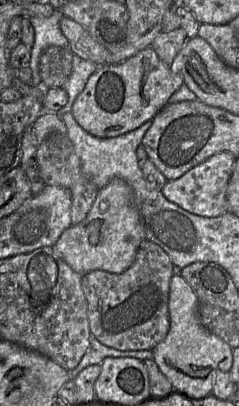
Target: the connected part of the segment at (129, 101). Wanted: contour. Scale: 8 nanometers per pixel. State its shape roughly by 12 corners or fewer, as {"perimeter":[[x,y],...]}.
{"perimeter":[[149,46],[99,67],[71,113],[116,137],[152,120],[183,83]]}

